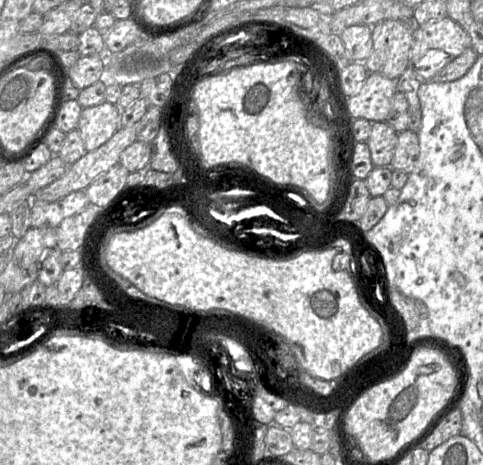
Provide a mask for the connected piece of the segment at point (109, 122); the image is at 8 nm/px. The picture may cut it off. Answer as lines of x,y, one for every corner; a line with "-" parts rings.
109,102
82,108
77,130
86,152
96,150
121,128
121,109

